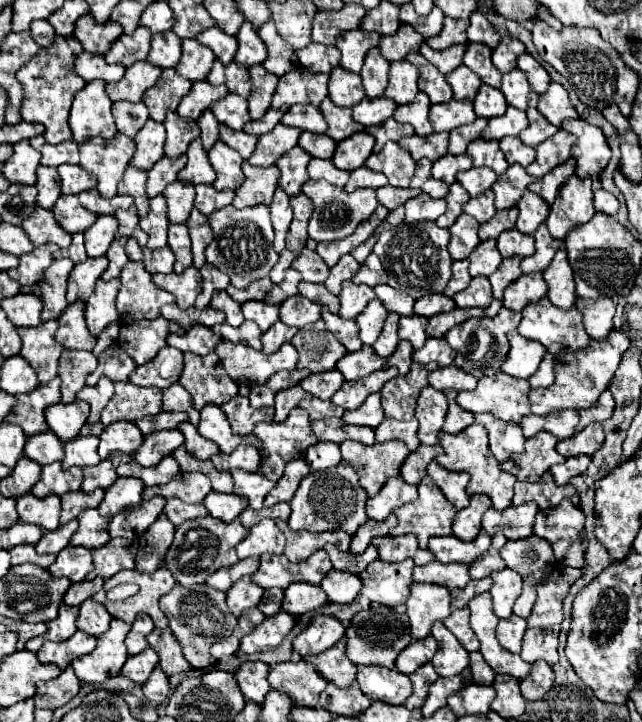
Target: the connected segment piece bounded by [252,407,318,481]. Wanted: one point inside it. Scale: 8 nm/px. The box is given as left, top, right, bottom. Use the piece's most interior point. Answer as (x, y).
(281, 442)

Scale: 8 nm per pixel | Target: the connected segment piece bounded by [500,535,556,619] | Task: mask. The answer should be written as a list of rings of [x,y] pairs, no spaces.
[[[530,535],[522,541],[508,541],[500,549],[500,557],[508,567],[512,567],[524,579],[524,591],[514,603],[514,615],[522,615],[526,619],[536,601],[534,583],[542,581],[556,563],[550,543],[542,541],[542,537],[536,537],[536,535]]]

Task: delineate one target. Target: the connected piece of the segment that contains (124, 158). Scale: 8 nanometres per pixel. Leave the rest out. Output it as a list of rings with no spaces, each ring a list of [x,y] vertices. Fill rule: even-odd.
[[[118,133],[116,139],[106,141],[102,137],[88,139],[80,143],[80,165],[82,169],[94,173],[98,177],[98,193],[102,197],[114,197],[116,185],[122,179],[124,169],[128,167],[136,143],[134,139]]]

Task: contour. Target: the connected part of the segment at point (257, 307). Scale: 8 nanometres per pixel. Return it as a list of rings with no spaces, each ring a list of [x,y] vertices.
[[[246,301],[242,305],[242,315],[248,321],[254,321],[264,333],[278,321],[278,305],[266,305],[262,301]]]

